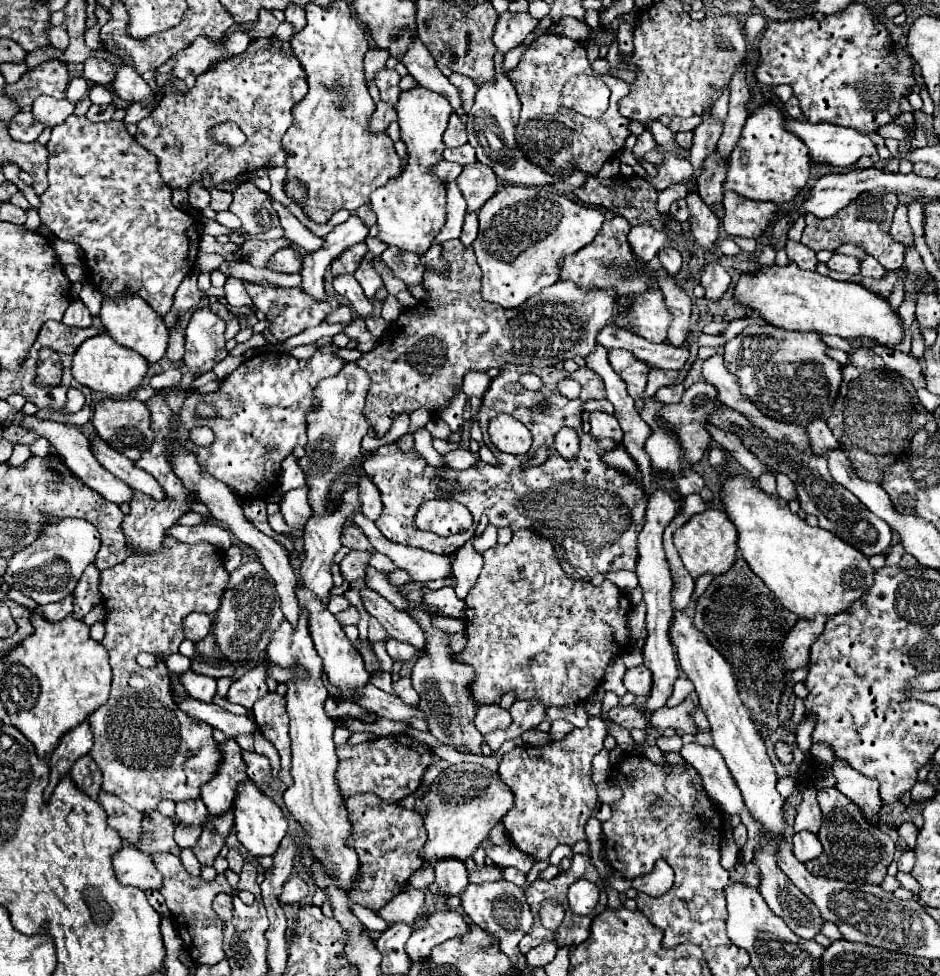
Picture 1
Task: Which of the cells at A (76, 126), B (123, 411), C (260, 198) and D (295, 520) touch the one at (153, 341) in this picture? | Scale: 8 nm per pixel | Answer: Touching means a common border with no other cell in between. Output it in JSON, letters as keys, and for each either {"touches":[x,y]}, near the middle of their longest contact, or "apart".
{"A":{"touches":[140,298]},"B":"apart","C":"apart","D":"apart"}

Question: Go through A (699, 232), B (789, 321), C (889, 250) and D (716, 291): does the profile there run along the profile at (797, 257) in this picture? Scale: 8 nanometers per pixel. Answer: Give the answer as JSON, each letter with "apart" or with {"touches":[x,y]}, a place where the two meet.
{"A":"apart","B":{"touches":[800,267]},"C":{"touches":[807,246]},"D":"apart"}

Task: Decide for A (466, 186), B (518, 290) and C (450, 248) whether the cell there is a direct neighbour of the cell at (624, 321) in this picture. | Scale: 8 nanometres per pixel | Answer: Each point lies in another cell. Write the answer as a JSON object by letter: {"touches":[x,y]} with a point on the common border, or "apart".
{"A":"apart","B":"apart","C":{"touches":[615,312]}}

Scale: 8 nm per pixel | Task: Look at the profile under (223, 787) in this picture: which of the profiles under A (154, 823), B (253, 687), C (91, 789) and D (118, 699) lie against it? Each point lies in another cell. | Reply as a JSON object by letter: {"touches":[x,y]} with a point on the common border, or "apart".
{"A":"apart","B":"apart","C":"apart","D":{"touches":[215,772]}}

